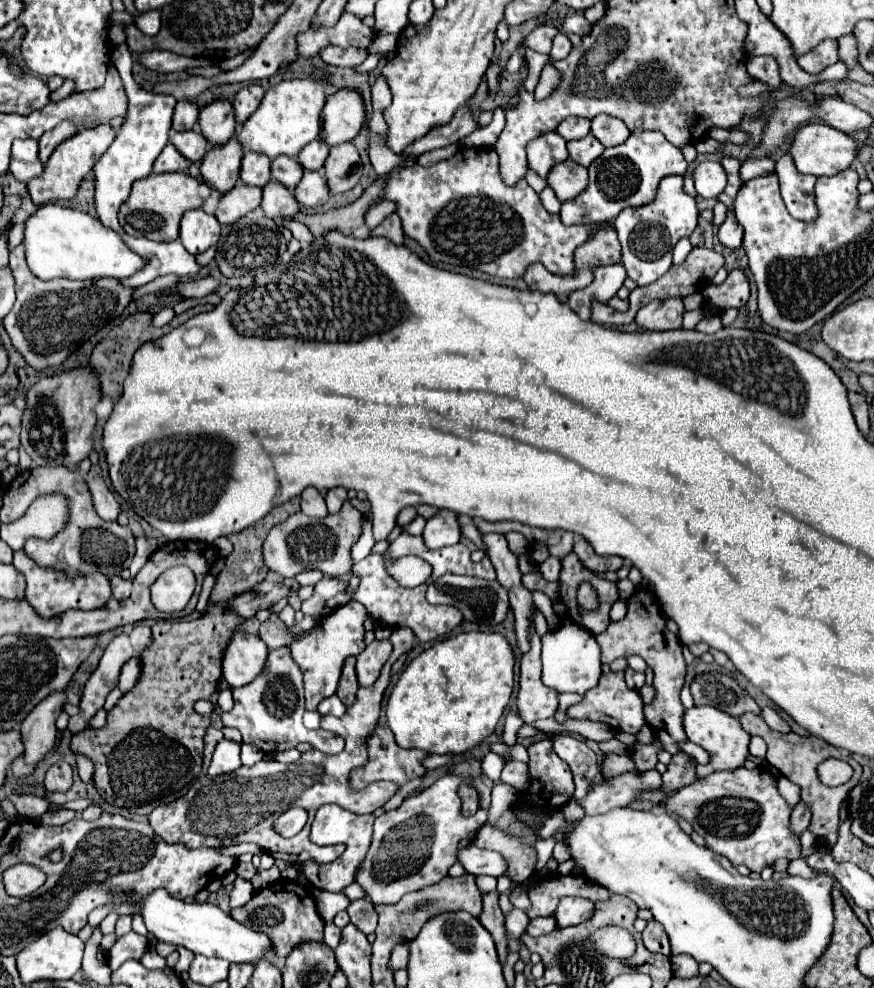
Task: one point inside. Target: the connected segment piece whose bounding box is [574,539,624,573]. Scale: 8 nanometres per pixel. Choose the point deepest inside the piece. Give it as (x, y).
(589, 559)

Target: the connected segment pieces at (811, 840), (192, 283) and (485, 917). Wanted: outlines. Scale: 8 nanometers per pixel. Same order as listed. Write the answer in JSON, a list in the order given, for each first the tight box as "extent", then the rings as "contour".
[{"extent":[800,829,816,858],"contour":[[[807,829],[805,830],[801,836],[800,836],[800,842],[802,845],[802,857],[806,858],[812,853],[814,853],[816,850],[814,850],[814,847],[816,837]]]},{"extent":[176,277,220,297],"contour":[[[202,277],[202,279],[190,279],[178,283],[176,291],[182,297],[206,297],[210,293],[216,293],[220,287],[220,281],[214,277]]]},{"extent":[478,891,508,965],"contour":[[[490,891],[484,895],[484,911],[482,915],[478,917],[480,923],[490,931],[494,943],[496,943],[496,949],[498,949],[498,957],[500,957],[500,963],[504,965],[506,963],[506,955],[508,955],[508,949],[506,949],[506,927],[504,927],[504,913],[498,905],[498,891]]]}]

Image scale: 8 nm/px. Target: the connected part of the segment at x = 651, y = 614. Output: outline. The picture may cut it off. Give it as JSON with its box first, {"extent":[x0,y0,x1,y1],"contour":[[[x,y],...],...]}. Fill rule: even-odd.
{"extent":[596,587,688,755],"contour":[[[638,587],[632,599],[628,599],[626,617],[620,621],[612,621],[604,633],[596,635],[596,641],[600,645],[600,661],[604,665],[610,665],[618,657],[628,657],[632,653],[638,653],[654,669],[656,699],[652,705],[644,707],[644,715],[646,715],[648,725],[654,729],[656,737],[660,737],[664,749],[672,755],[680,753],[680,743],[688,741],[684,733],[684,725],[682,725],[684,705],[680,701],[680,689],[684,685],[686,663],[682,657],[682,645],[678,637],[666,629],[666,619],[662,617],[662,609],[658,607],[658,599],[654,591],[648,587]]]}

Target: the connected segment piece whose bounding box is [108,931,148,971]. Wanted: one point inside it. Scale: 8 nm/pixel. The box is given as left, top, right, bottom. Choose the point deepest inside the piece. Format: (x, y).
(131, 946)

